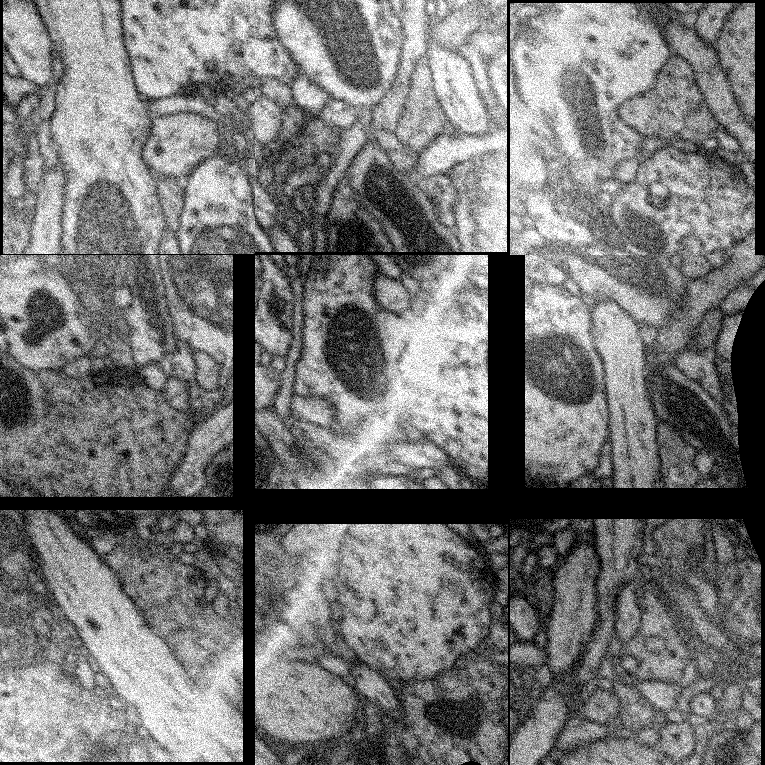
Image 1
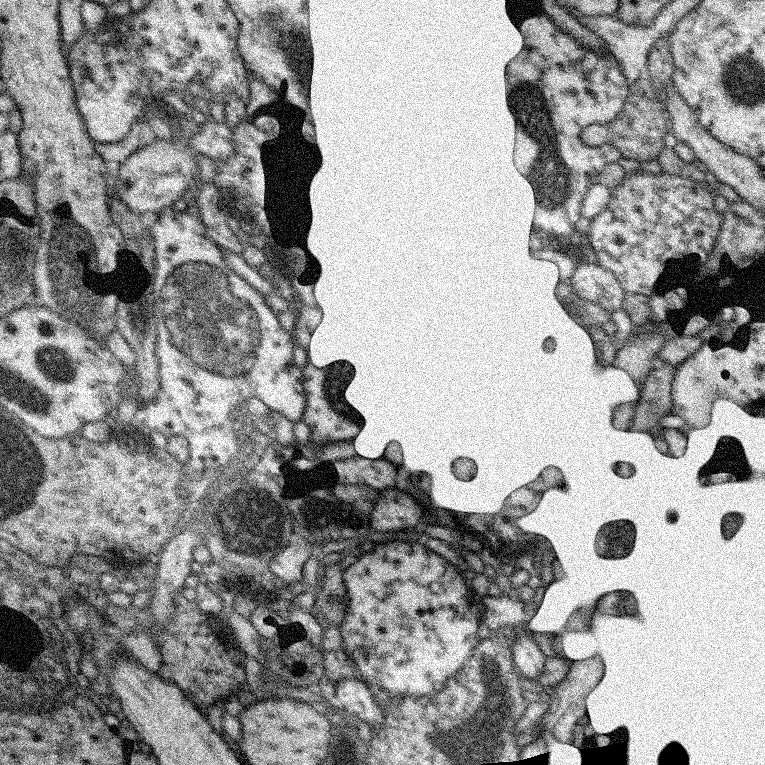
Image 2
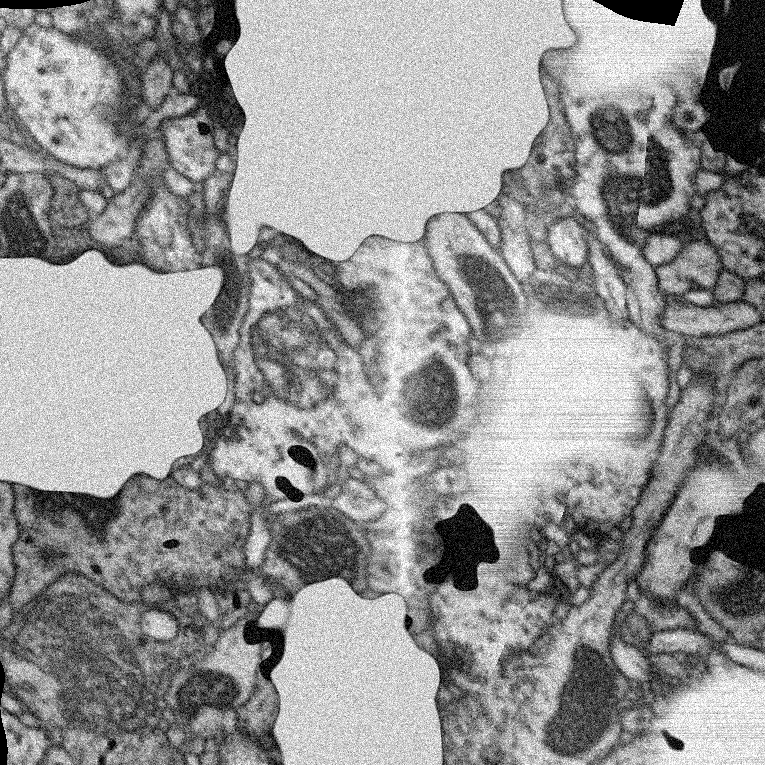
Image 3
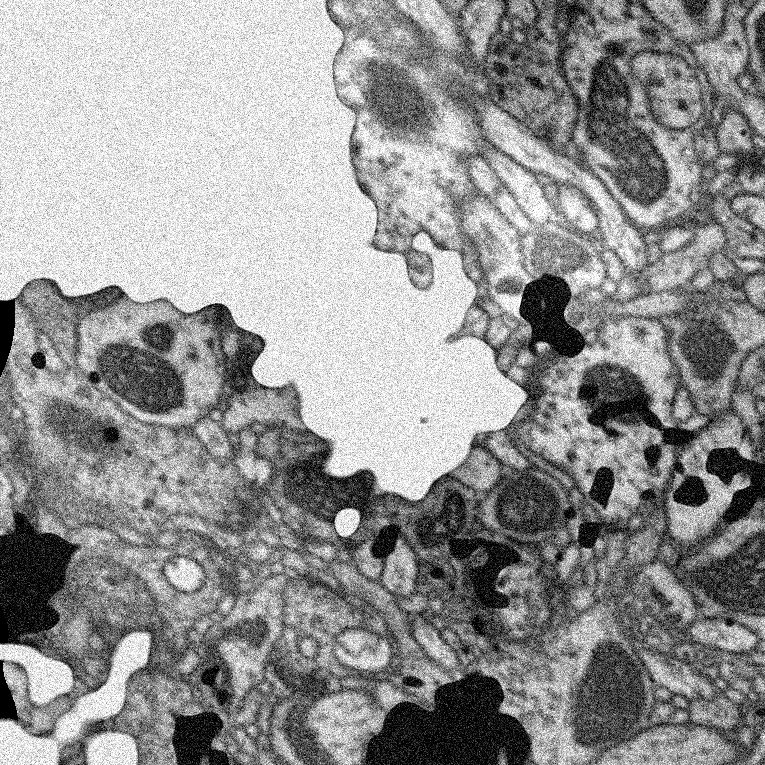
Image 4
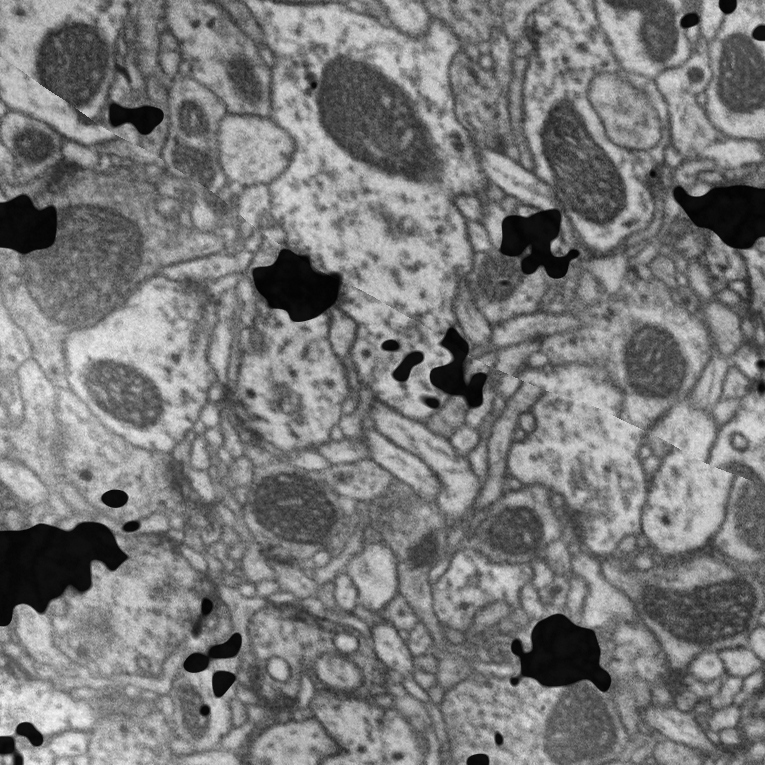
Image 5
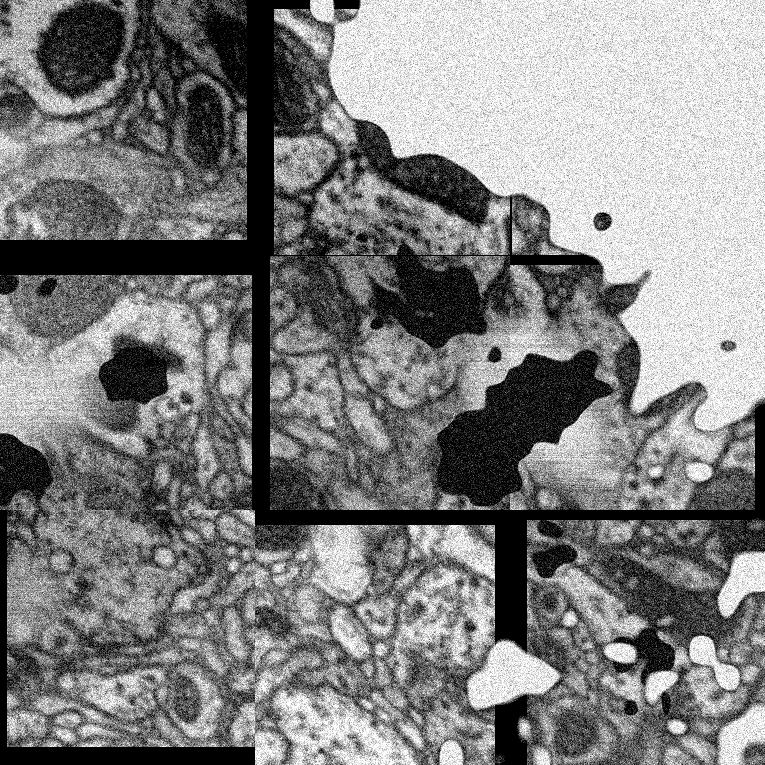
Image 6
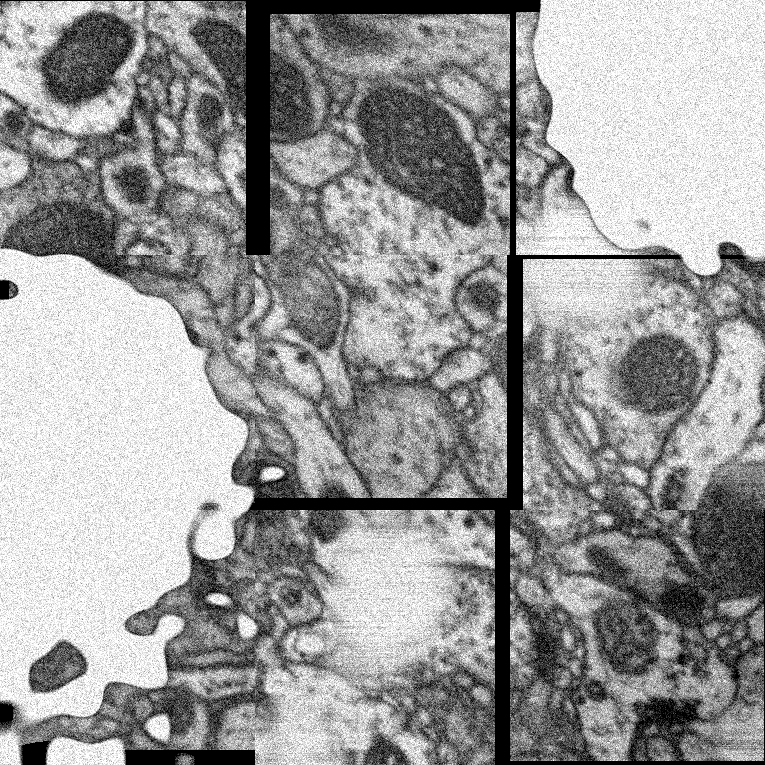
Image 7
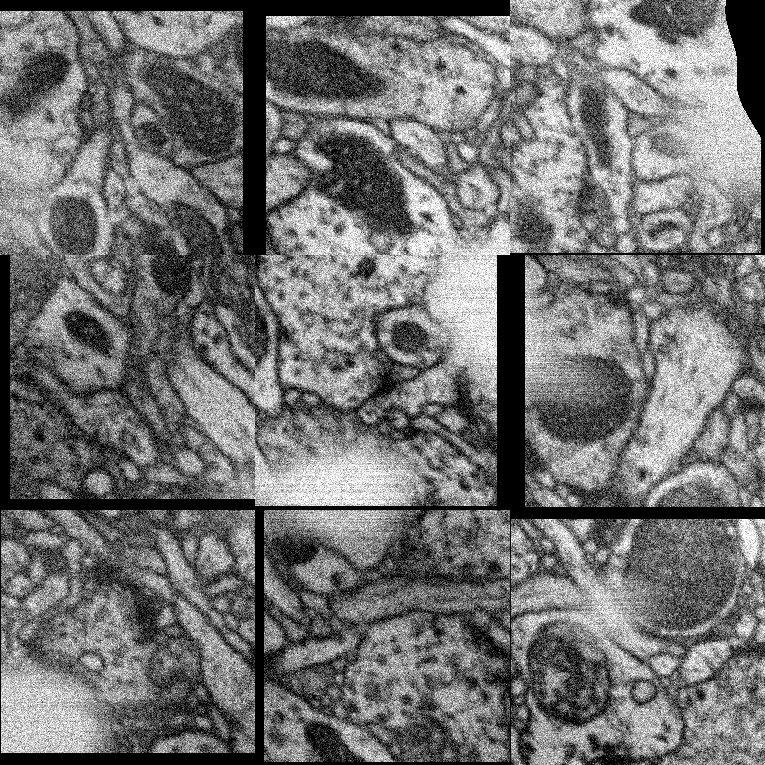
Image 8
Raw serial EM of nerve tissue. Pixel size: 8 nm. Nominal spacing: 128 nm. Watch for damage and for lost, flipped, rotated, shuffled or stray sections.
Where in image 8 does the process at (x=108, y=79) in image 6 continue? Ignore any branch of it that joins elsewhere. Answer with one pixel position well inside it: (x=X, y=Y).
(x=1, y=64)

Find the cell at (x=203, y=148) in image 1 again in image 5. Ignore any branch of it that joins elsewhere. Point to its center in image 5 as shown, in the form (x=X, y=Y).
(x=253, y=149)

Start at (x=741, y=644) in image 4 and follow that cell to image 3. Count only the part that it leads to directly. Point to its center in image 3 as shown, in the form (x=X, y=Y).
(x=693, y=642)

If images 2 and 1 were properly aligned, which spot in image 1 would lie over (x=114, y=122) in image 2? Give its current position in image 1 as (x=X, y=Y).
(x=159, y=77)

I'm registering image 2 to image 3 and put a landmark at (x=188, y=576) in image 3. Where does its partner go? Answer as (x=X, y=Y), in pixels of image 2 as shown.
(x=108, y=540)

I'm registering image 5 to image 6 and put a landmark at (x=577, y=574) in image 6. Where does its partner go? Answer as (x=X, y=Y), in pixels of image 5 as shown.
(x=574, y=572)

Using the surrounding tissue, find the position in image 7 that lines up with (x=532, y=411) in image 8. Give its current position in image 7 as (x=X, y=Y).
(x=589, y=391)

